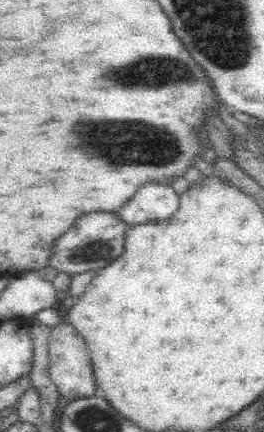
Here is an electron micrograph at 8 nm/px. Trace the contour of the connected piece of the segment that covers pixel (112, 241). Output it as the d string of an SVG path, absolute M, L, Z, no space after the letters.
M95 212L85 215L56 241L55 255L49 265L58 272L79 274L95 268L103 268L125 253L126 233L133 227L117 213Z

